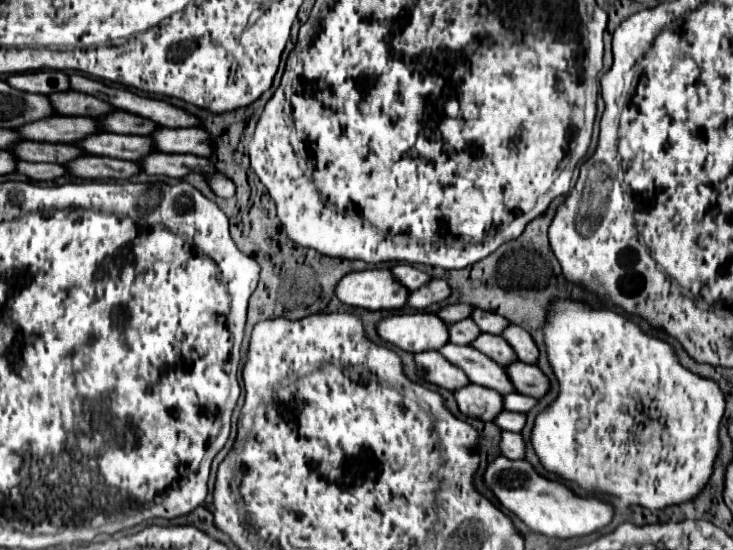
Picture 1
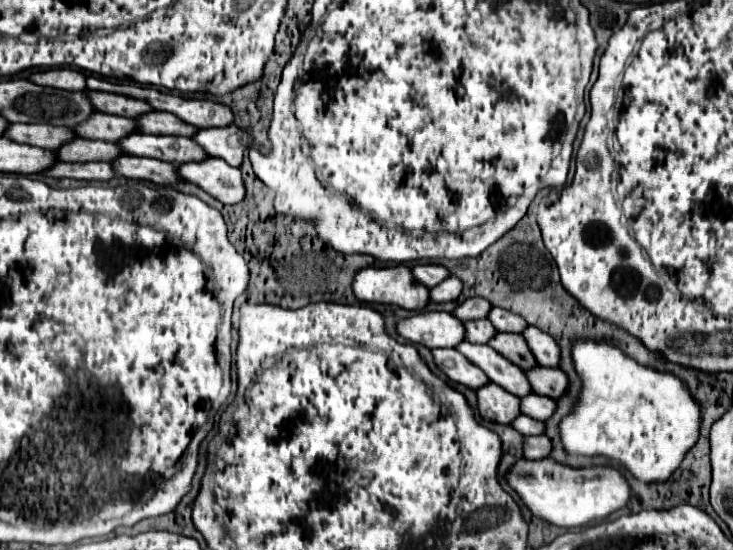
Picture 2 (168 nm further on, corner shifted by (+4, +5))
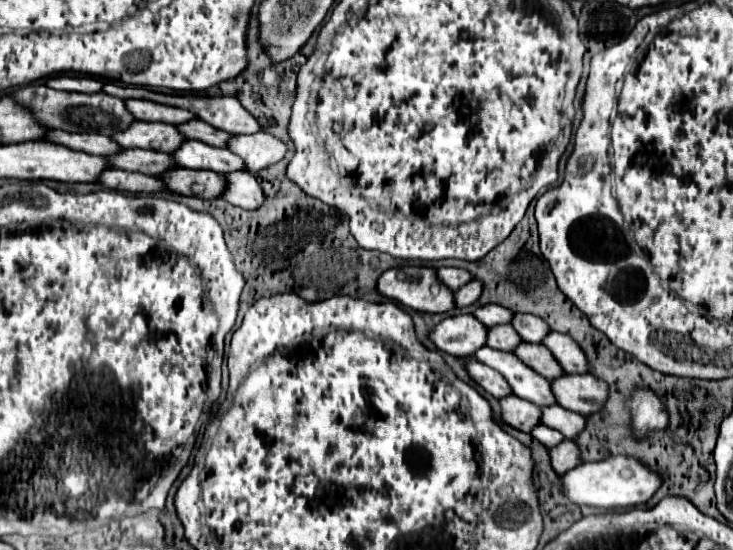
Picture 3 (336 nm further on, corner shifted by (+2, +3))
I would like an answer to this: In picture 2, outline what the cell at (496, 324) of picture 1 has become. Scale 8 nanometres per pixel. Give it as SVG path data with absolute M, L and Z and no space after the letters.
M492 307L492 311L488 313L488 321L494 323L494 327L498 331L512 331L512 333L520 333L524 331L522 327L526 327L528 323L518 317L516 313L510 313L506 309L500 309L500 307Z

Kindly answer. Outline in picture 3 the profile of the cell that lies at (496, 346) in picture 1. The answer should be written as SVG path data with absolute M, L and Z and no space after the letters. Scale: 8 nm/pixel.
M522 343L516 347L514 351L528 367L532 367L536 373L540 373L542 377L546 377L548 381L554 381L558 377L564 375L564 369L558 365L558 361L554 361L554 355L538 343Z

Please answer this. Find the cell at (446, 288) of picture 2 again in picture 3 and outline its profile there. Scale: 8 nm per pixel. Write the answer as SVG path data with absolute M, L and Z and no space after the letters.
M474 279L474 281L470 281L470 285L464 285L456 291L456 307L468 307L468 305L476 303L480 295L482 295L482 283L478 279Z

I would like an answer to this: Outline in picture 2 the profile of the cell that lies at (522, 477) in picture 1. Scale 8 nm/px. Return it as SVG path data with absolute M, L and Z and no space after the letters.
M518 459L504 475L506 483L520 495L522 503L534 517L540 517L556 527L572 529L588 525L594 519L604 519L622 509L630 499L626 479L612 467L584 467L572 469L552 459L528 461Z

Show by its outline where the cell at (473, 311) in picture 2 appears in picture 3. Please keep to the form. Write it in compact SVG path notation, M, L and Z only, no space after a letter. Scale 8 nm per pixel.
M484 305L474 315L486 327L494 327L494 325L502 325L502 323L512 323L514 311L512 309L506 309L502 305Z

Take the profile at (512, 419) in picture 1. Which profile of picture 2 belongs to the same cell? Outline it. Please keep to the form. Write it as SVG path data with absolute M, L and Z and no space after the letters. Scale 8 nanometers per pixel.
M518 415L510 425L522 435L542 435L544 433L544 423L536 421L528 415Z

